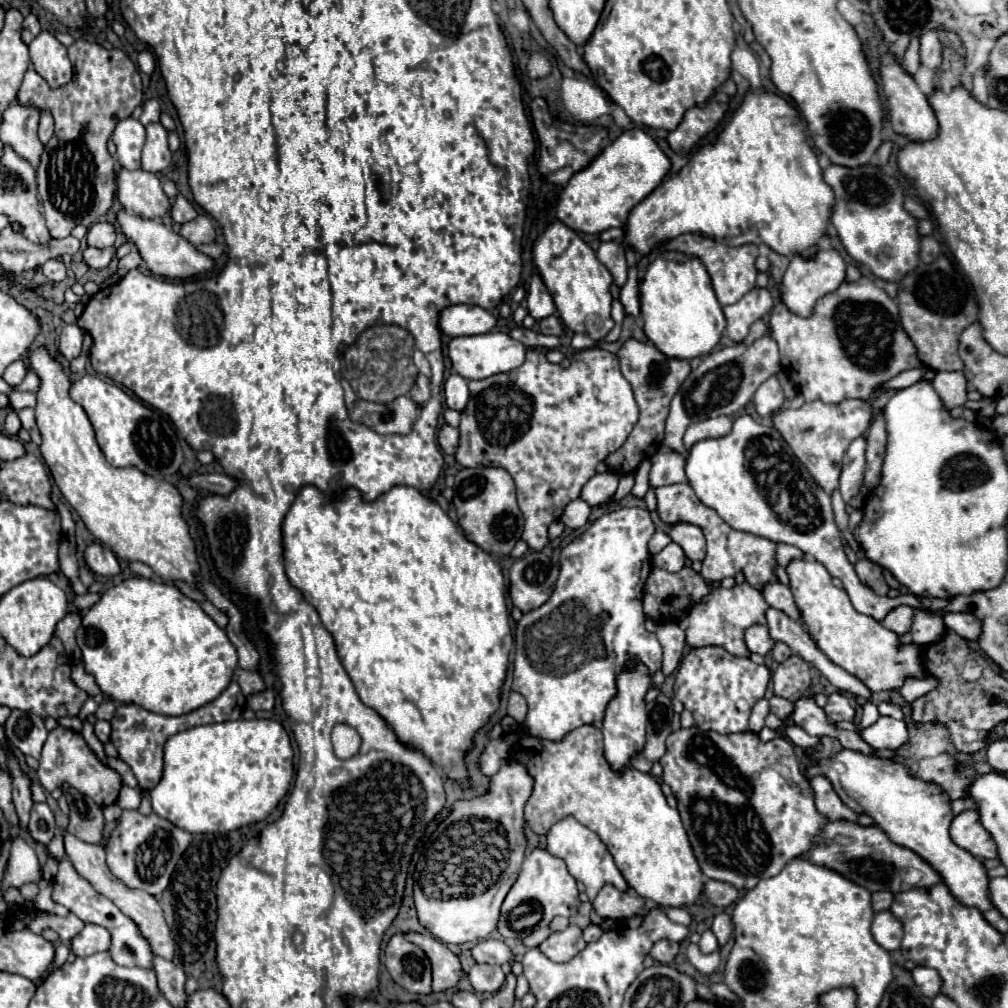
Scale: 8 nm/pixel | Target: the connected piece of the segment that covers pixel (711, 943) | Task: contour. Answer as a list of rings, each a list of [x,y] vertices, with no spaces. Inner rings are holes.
[[[704,931],[702,937],[700,937],[700,941],[698,941],[698,947],[700,947],[700,951],[702,951],[704,955],[718,951],[718,941],[716,941],[714,933],[712,933],[712,931]]]

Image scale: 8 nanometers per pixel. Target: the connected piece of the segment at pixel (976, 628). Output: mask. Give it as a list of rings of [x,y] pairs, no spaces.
[[[944,611],[942,617],[944,617],[946,627],[956,631],[960,637],[964,637],[968,641],[978,639],[978,635],[980,635],[980,619],[976,619],[972,613],[950,613],[950,611]]]

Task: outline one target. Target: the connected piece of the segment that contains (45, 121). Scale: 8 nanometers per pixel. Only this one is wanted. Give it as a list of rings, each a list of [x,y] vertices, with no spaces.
[[[44,109],[42,115],[40,115],[40,131],[38,131],[40,141],[48,143],[52,133],[54,133],[54,117],[52,117],[52,113],[48,109]]]

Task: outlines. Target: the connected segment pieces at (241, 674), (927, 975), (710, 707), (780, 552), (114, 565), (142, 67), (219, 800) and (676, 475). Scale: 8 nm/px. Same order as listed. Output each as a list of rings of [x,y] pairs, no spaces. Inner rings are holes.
[[[236,669],[234,677],[236,677],[236,683],[240,683],[240,689],[242,689],[242,693],[244,693],[246,697],[264,689],[264,681],[262,681],[262,677],[260,677],[258,673],[254,673],[254,671]]]
[[[916,967],[912,971],[912,977],[916,981],[916,985],[920,987],[920,991],[924,991],[924,995],[928,995],[930,999],[934,999],[938,993],[940,993],[940,975],[936,969],[930,969],[930,967]]]
[[[700,647],[700,649],[692,649],[684,661],[678,667],[678,675],[676,675],[676,683],[674,683],[674,697],[678,701],[682,701],[684,709],[688,709],[694,719],[696,719],[696,727],[700,727],[702,731],[716,731],[722,735],[728,733],[744,733],[748,731],[748,717],[750,711],[754,707],[754,703],[764,697],[766,687],[770,683],[770,671],[766,665],[756,665],[754,661],[746,659],[746,657],[736,657],[730,655],[728,651],[724,651],[722,647]]]
[[[778,543],[776,545],[776,563],[786,567],[790,559],[796,559],[796,557],[804,557],[804,553],[792,545],[786,545],[786,543]]]
[[[92,543],[88,545],[86,549],[86,565],[96,573],[96,575],[102,575],[102,577],[114,577],[120,573],[120,563],[116,559],[116,555],[100,545],[100,543]]]
[[[149,50],[140,52],[137,59],[137,66],[141,72],[151,75],[156,68],[156,60],[152,52]]]
[[[238,719],[216,725],[192,727],[172,735],[164,745],[164,771],[160,783],[150,791],[152,809],[162,819],[188,833],[228,833],[258,823],[288,793],[294,773],[294,751],[284,727],[272,719]]]
[[[660,445],[658,453],[650,459],[652,471],[650,471],[650,487],[662,487],[662,485],[674,485],[674,483],[686,483],[686,457],[672,451],[668,445]]]

